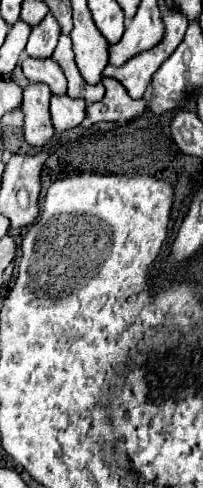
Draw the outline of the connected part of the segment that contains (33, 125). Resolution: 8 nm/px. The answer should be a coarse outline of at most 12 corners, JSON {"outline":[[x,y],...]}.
{"outline":[[27,84],[21,110],[25,140],[43,146],[53,136],[51,92]]}

